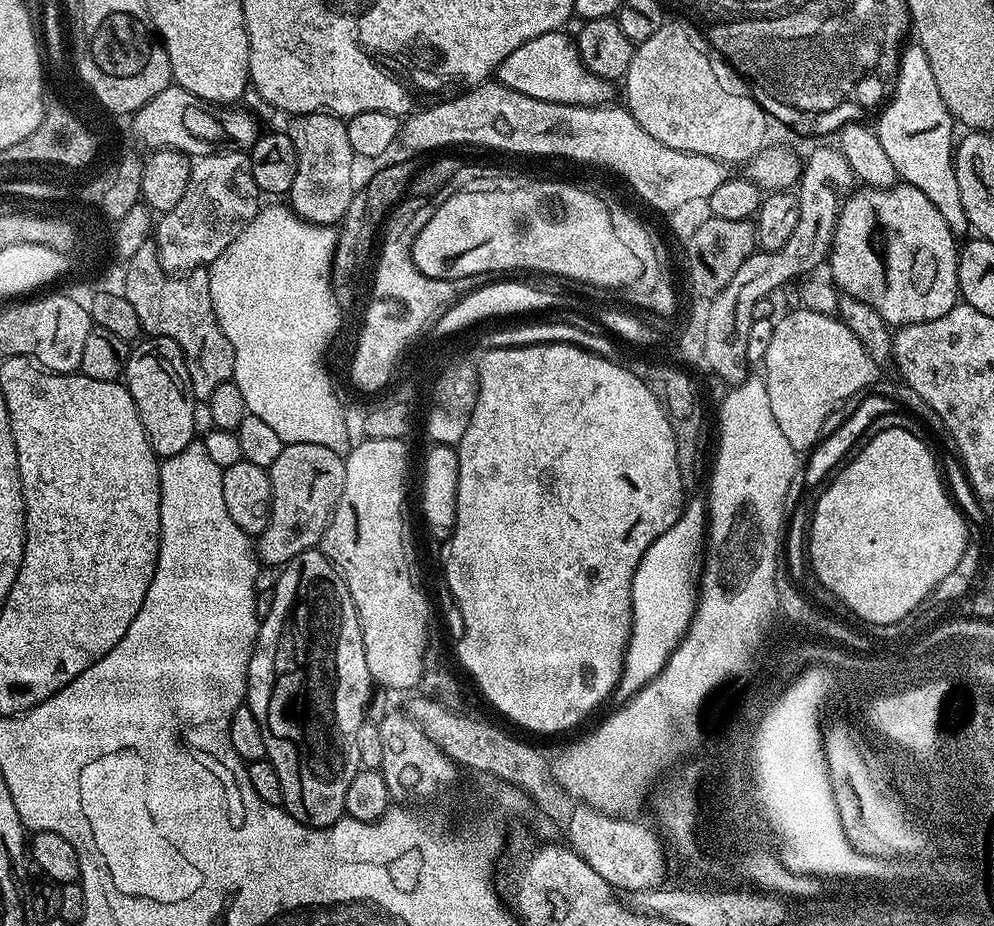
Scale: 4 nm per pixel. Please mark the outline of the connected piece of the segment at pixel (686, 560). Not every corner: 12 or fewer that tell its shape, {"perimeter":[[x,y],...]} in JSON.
{"perimeter":[[706,504],[646,550],[615,699],[666,666],[696,610]]}

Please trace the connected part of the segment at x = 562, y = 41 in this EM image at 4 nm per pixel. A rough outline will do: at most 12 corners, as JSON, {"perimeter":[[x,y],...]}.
{"perimeter":[[563,31],[542,34],[495,79],[547,104],[595,108],[613,81],[582,62]]}

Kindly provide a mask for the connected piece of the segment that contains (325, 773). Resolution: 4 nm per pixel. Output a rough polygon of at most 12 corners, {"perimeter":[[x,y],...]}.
{"perimeter":[[323,551],[279,569],[248,663],[283,807],[345,815],[374,681]]}

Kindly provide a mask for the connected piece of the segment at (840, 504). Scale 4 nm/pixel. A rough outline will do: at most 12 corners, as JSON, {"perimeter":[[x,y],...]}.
{"perimeter":[[884,428],[831,477],[807,559],[872,626],[970,543],[931,450]]}

